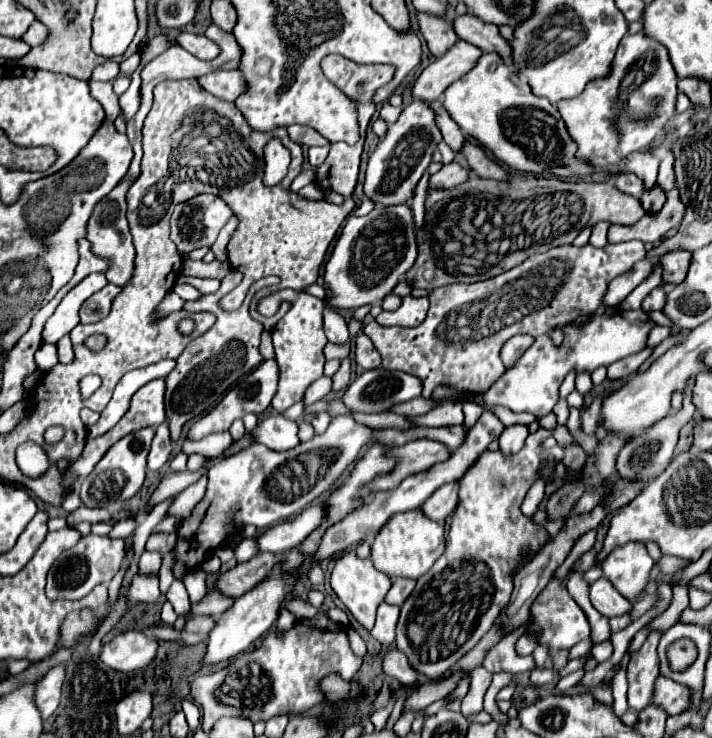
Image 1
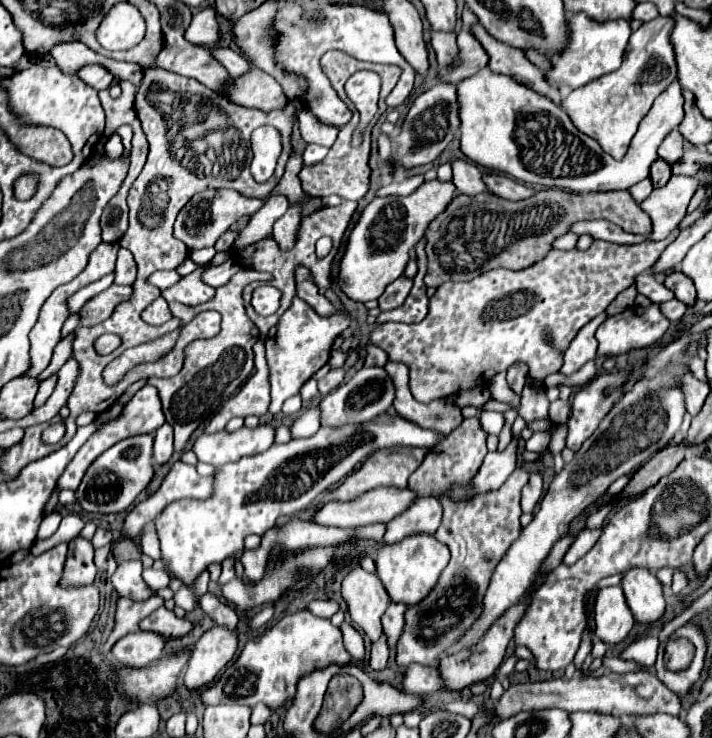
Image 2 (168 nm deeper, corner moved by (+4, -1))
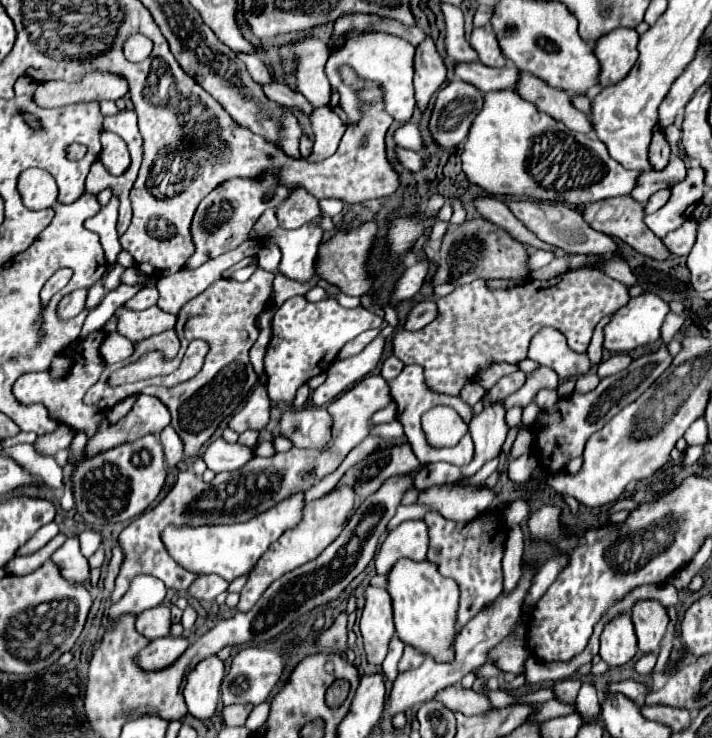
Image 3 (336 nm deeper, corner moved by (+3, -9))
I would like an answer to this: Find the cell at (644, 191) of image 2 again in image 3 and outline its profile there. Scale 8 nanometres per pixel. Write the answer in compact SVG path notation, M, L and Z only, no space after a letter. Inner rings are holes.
M660 189L660 191L656 191L650 199L648 199L648 203L646 203L646 213L654 213L654 211L658 211L660 207L664 207L664 203L670 199L670 189Z

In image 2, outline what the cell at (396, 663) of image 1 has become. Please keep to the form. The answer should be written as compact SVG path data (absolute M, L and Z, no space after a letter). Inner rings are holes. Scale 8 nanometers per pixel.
M411 663L403 675L403 689L413 695L431 695L441 689L439 671L435 665Z

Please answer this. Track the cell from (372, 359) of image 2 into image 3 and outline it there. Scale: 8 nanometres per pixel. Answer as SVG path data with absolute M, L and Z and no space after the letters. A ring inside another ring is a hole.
M388 357L388 359L384 361L384 365L382 365L380 375L382 375L384 379L388 379L388 381L390 381L390 379L398 377L402 369L404 369L404 363L402 363L398 357Z

